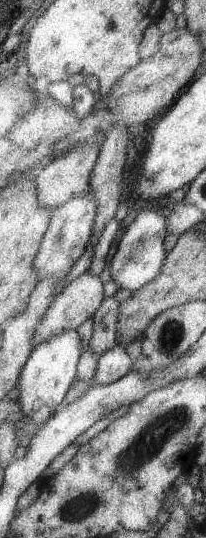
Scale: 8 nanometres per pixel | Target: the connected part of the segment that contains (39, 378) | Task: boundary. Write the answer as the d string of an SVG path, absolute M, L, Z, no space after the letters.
M76 330L62 331L53 339L34 347L29 361L21 372L16 388L18 404L23 413L23 420L18 425L32 421L41 426L57 413L57 407L65 401L73 381L78 379L78 363L84 350L81 335Z

